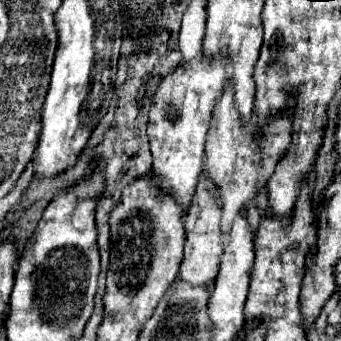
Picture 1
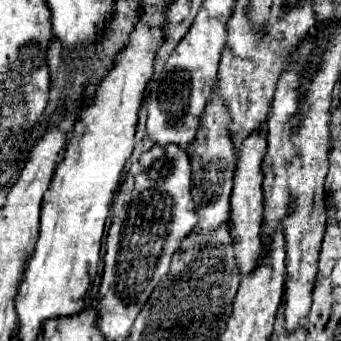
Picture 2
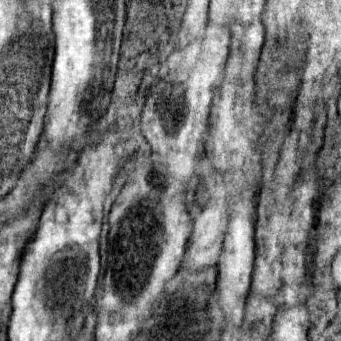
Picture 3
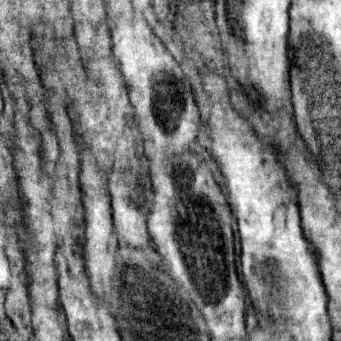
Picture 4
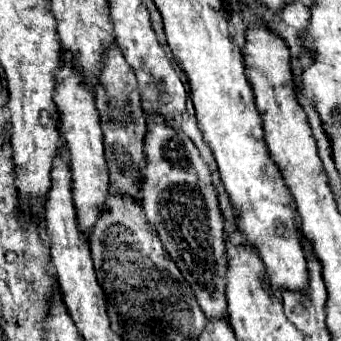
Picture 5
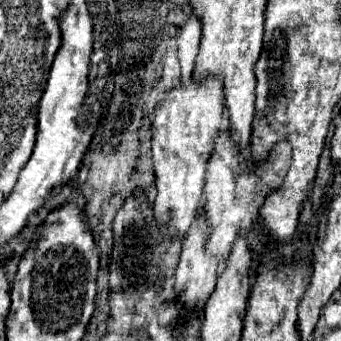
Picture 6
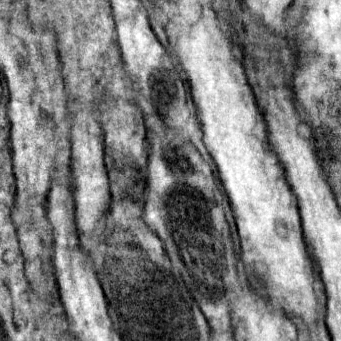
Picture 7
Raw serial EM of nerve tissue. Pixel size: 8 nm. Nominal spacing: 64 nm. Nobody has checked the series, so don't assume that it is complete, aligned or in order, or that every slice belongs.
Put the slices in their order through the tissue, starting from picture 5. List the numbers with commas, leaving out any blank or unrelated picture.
5, 7, 2, 4, 3, 1, 6

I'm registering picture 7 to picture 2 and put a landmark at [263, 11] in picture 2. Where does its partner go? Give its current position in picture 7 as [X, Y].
[77, 11]

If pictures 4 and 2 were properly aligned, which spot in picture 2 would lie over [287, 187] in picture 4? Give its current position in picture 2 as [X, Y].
[53, 187]

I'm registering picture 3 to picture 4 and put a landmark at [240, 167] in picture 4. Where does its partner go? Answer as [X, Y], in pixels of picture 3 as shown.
[100, 167]

